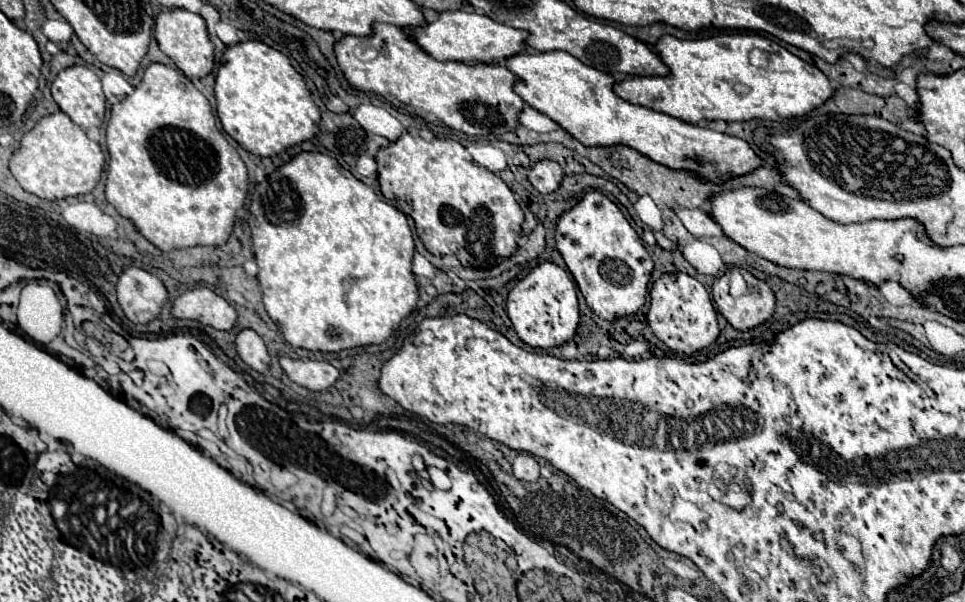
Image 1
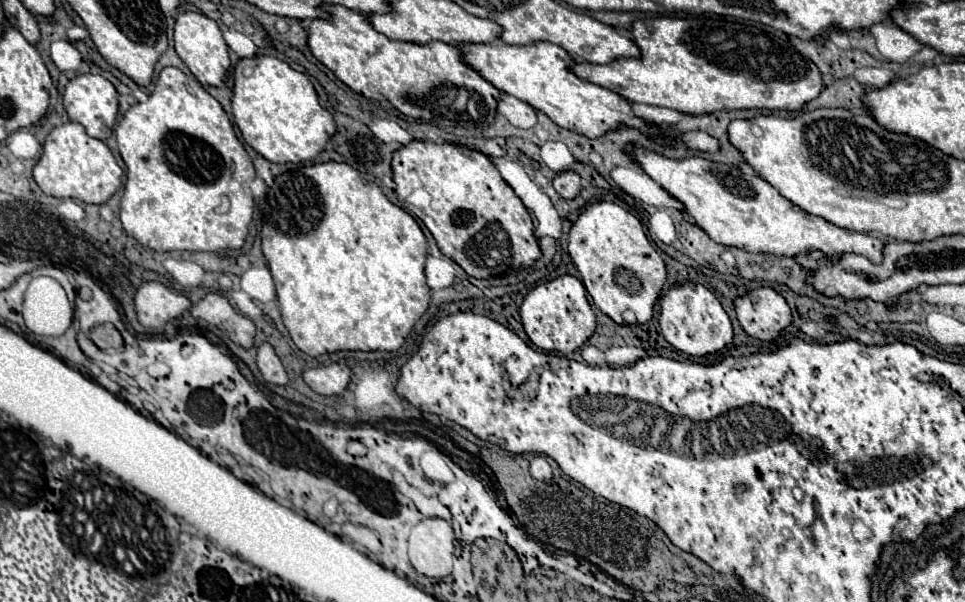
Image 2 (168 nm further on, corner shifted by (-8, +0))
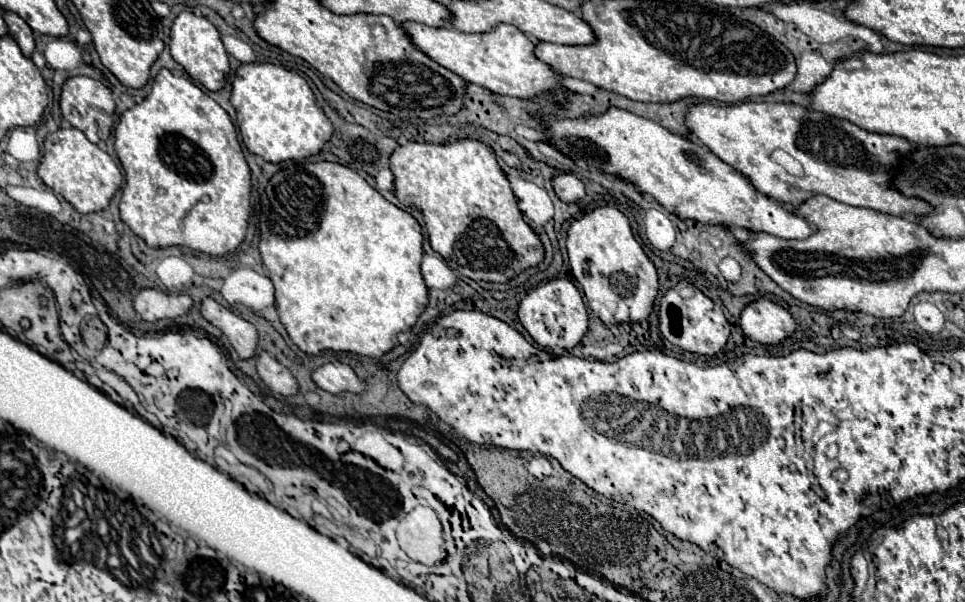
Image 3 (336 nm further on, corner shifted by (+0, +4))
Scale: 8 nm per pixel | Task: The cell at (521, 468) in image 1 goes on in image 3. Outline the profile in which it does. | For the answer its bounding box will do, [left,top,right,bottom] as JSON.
[529,456,553,480]

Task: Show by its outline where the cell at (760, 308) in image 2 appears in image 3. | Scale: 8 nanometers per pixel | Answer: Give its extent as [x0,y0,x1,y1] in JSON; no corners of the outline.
[741,298,797,344]

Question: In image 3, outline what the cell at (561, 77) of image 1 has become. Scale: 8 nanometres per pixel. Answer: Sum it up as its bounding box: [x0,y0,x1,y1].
[399,22,565,100]

